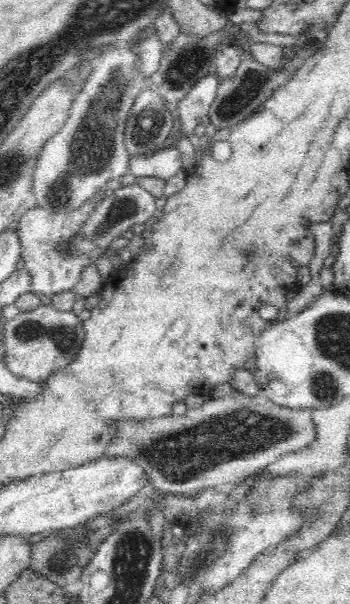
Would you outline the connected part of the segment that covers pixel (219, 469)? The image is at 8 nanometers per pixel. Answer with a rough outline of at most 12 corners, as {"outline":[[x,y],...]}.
{"outline":[[219,392],[118,420],[105,455],[156,490],[242,481],[314,442],[314,409]]}

